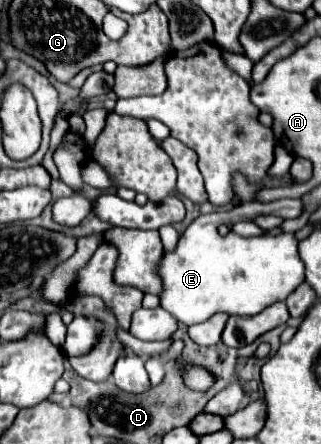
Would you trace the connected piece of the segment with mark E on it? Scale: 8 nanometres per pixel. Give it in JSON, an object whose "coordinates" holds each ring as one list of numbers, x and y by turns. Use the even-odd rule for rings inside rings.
{"coordinates":[[218,214,198,216,178,238,178,244,172,252,164,252,158,262,158,276,162,278,162,294,160,306,168,310,178,322,190,326,198,322,206,322,214,314,240,314,254,316,262,312,266,306,286,300,302,282,304,282,304,262,298,256,298,240,292,232,276,234,276,236,258,236,244,238,234,234,232,230,226,236,220,236,218,230]]}

